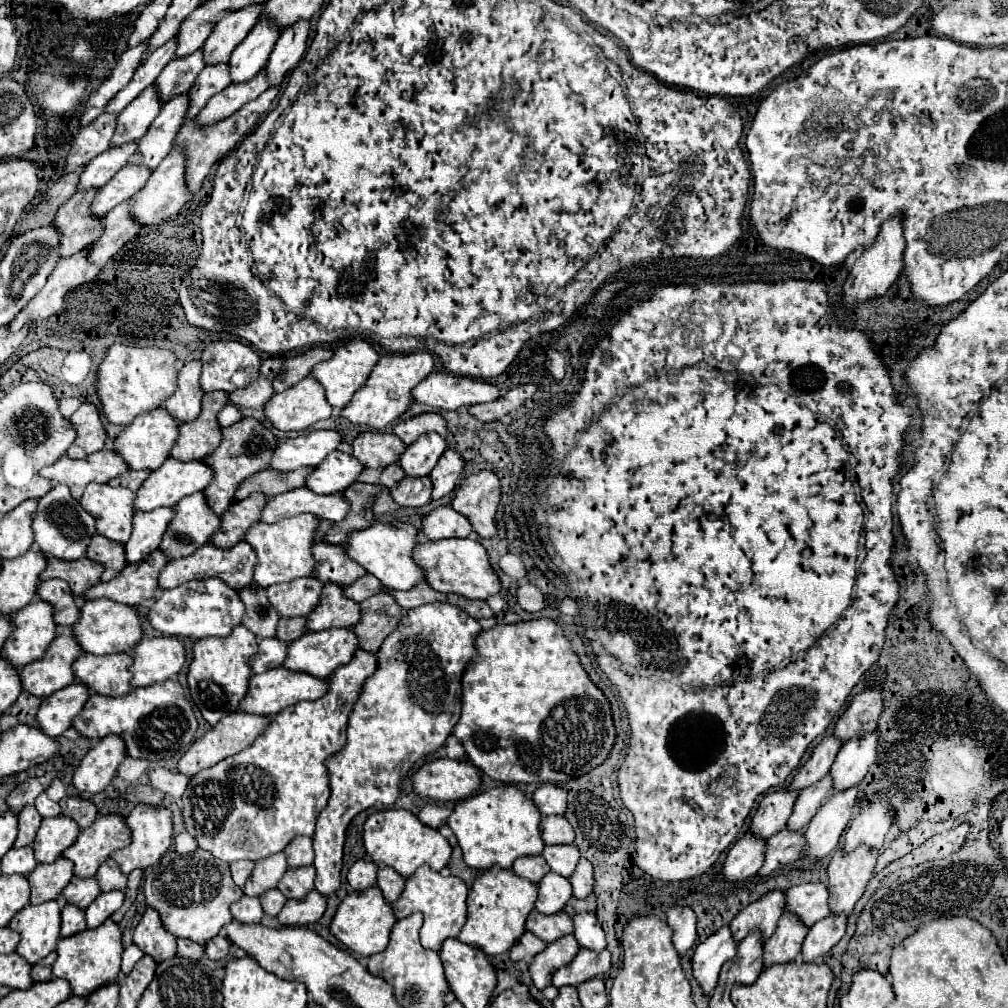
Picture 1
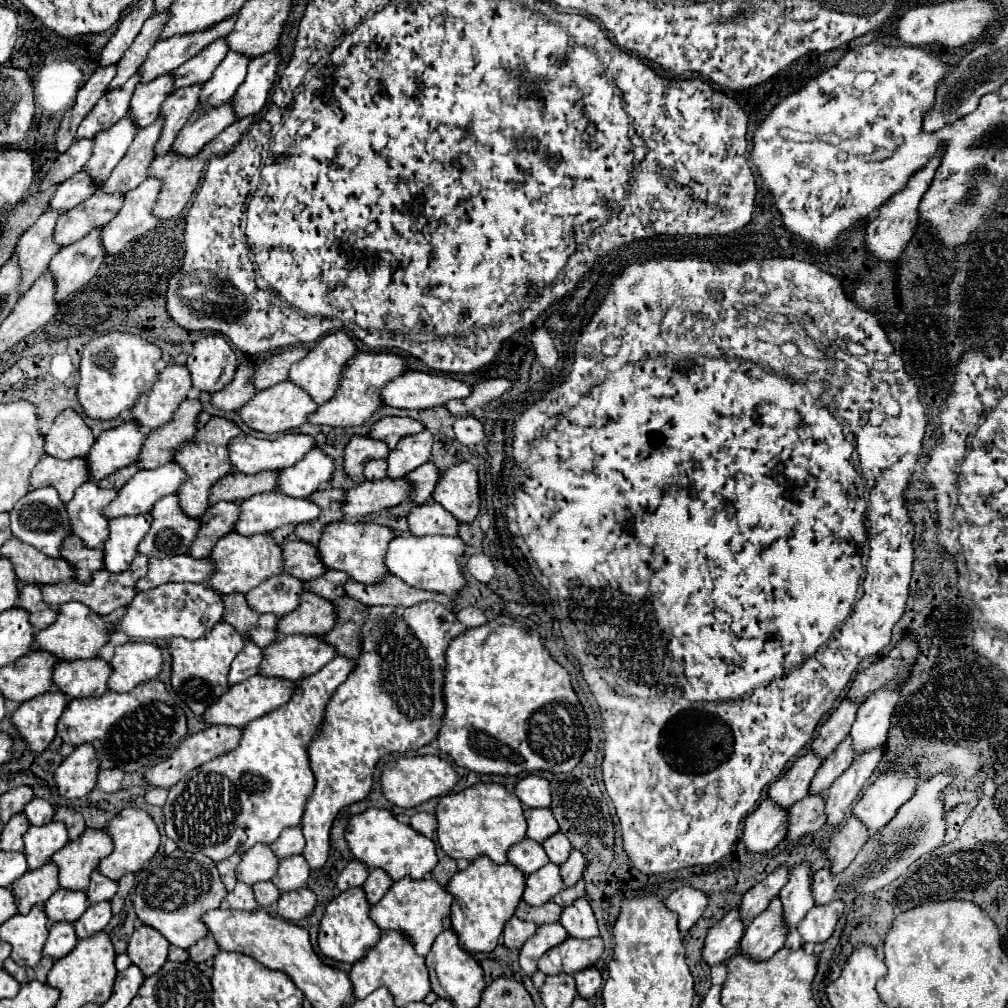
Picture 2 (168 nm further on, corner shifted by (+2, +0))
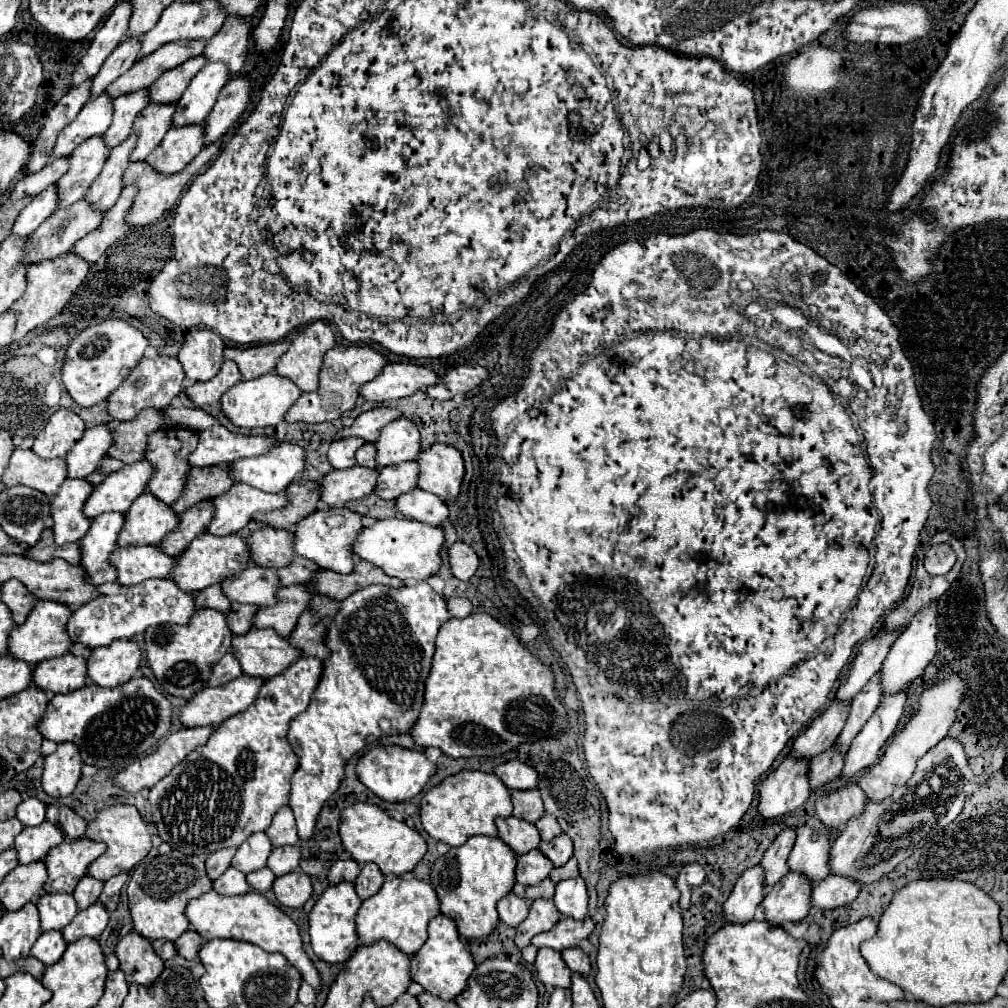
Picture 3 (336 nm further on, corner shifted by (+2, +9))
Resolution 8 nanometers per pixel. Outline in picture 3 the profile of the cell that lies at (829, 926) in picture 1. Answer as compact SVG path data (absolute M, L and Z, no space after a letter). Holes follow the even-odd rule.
M828 875L812 891L812 907L816 909L834 909L848 905L856 899L862 883L842 875Z

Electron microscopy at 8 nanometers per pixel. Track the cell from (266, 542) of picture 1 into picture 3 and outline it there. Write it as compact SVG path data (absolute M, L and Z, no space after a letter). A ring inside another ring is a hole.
M210 533L198 535L182 555L176 557L176 567L172 569L170 579L184 591L200 591L204 587L220 583L220 579L234 577L240 571L244 571L250 565L248 549L244 545L244 539L240 535L224 535L216 537Z

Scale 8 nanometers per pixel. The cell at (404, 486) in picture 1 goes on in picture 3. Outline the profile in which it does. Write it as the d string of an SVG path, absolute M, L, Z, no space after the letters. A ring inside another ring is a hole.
M354 465L344 471L332 469L328 471L328 475L324 475L322 481L318 481L320 501L330 507L342 507L346 501L362 499L372 493L376 477L378 477L376 469L360 465Z

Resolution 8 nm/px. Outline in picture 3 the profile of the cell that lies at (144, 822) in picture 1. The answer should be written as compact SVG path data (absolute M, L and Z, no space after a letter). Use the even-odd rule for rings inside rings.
M112 805L102 809L96 819L88 823L84 837L90 841L106 843L106 853L88 867L88 875L98 881L108 881L110 877L120 873L130 873L152 849L152 837L148 833L148 827L132 805Z

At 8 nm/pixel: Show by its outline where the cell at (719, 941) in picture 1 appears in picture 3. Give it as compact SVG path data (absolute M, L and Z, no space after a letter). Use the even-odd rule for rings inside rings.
M760 865L750 867L736 881L728 901L724 903L724 915L730 923L746 923L754 917L756 907L766 897L764 869Z

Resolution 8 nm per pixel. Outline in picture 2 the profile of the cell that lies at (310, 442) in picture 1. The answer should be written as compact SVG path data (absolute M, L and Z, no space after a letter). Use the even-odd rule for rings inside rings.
M282 434L274 440L238 436L230 440L230 462L238 472L256 474L262 470L284 470L316 448L316 438L308 434Z

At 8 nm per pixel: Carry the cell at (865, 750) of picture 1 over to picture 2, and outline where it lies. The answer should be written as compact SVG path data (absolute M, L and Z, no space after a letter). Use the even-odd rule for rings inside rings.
M900 688L880 690L876 694L872 694L858 708L856 720L850 730L854 758L884 744L888 728L890 728L890 716L898 702L898 694L900 694Z

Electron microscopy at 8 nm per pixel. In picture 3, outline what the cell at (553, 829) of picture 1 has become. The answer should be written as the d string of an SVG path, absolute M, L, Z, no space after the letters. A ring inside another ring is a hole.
M532 789L532 791L514 791L512 793L512 805L514 805L514 817L524 819L528 823L536 823L536 819L540 819L544 815L544 807L542 807L542 799L540 799L540 791Z

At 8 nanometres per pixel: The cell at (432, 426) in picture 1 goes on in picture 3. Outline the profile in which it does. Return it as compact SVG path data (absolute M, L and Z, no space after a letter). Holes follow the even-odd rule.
M376 407L366 413L360 413L350 427L342 427L338 433L334 433L332 439L336 441L336 439L344 439L344 437L360 437L360 439L366 439L368 443L374 443L380 435L380 429L398 417L402 417L402 413L398 409Z

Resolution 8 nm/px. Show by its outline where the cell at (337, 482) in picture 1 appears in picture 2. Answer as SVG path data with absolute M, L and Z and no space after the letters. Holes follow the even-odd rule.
M314 448L300 462L280 472L276 490L296 498L308 498L332 480L334 468L334 458L324 454L320 448Z

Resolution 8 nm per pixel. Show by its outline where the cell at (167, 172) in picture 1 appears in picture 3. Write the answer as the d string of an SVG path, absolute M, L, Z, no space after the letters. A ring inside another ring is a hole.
M132 185L124 187L120 193L120 199L116 201L116 205L112 209L108 209L104 213L104 219L100 221L100 225L94 231L90 231L84 239L80 239L76 243L76 247L72 247L70 253L78 255L86 263L94 265L104 255L104 251L112 243L116 243L120 237L124 237L124 233L128 231L124 215L132 207L134 197L136 197L136 187L132 187Z

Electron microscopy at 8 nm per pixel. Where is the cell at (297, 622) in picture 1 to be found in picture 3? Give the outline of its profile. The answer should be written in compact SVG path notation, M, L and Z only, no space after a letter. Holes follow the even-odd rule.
M232 603L230 611L226 615L228 627L234 635L244 635L252 627L252 617L258 611L256 605L244 605L244 603Z

